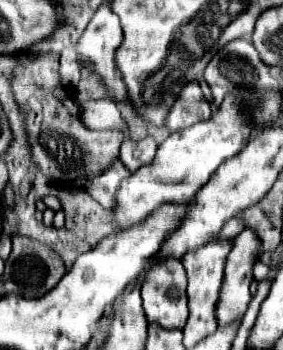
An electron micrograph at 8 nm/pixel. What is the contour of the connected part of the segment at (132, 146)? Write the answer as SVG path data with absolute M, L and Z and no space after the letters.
M144 138L144 140L136 140L136 142L124 140L122 150L120 150L120 160L130 172L136 172L138 168L142 168L142 166L150 164L150 160L154 160L154 152L156 152L154 138Z

